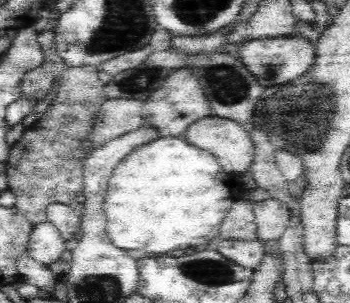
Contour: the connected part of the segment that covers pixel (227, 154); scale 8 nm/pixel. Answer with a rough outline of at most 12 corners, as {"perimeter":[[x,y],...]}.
{"perimeter":[[204,117],[184,141],[214,153],[230,175],[252,167],[254,141],[222,117]]}

